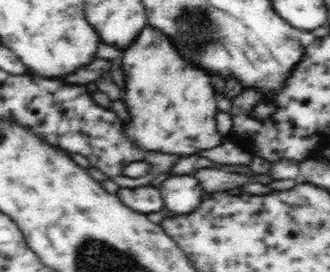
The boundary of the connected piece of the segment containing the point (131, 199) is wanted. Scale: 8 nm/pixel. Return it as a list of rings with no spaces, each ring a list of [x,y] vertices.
[[[160,180],[134,189],[119,188],[116,195],[129,208],[135,209],[137,212],[148,214],[150,212],[159,212],[159,210],[165,208],[160,193]]]

